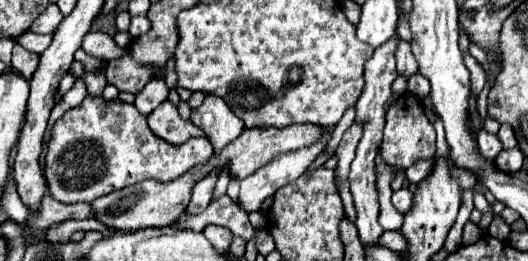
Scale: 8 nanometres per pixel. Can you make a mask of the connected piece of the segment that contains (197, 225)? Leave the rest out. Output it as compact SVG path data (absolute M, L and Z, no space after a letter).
M227 195L221 197L219 201L211 201L211 205L201 215L195 215L195 217L181 215L181 219L177 221L181 229L193 229L193 231L203 231L205 225L209 223L225 225L227 229L231 229L235 237L241 237L245 241L251 241L255 235L255 229L249 223L249 217Z

